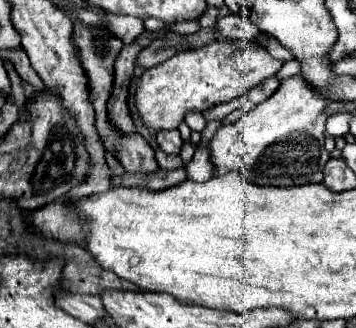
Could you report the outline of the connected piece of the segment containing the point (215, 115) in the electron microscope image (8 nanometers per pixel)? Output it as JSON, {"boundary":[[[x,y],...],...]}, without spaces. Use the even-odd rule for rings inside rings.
{"boundary":[[[240,98],[238,100],[232,100],[232,102],[224,102],[224,104],[216,104],[212,108],[208,108],[204,112],[204,118],[206,120],[224,120],[232,110],[236,110],[240,106]]]}

